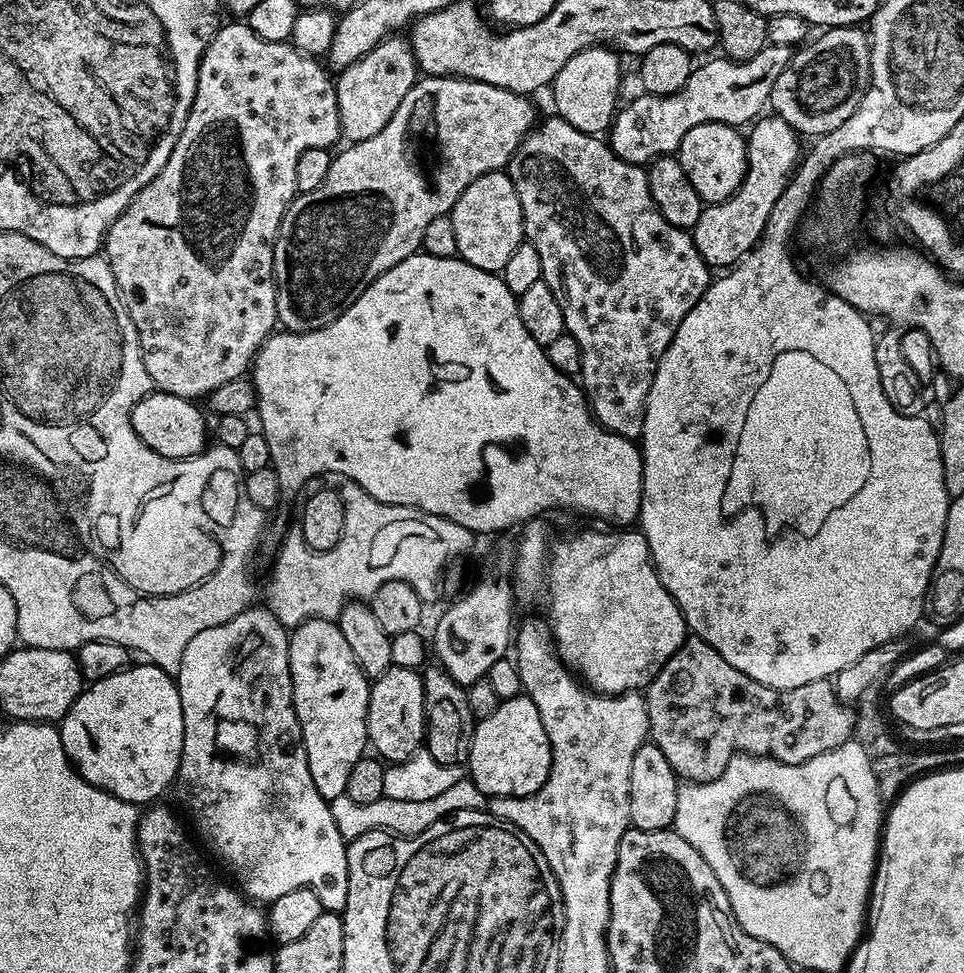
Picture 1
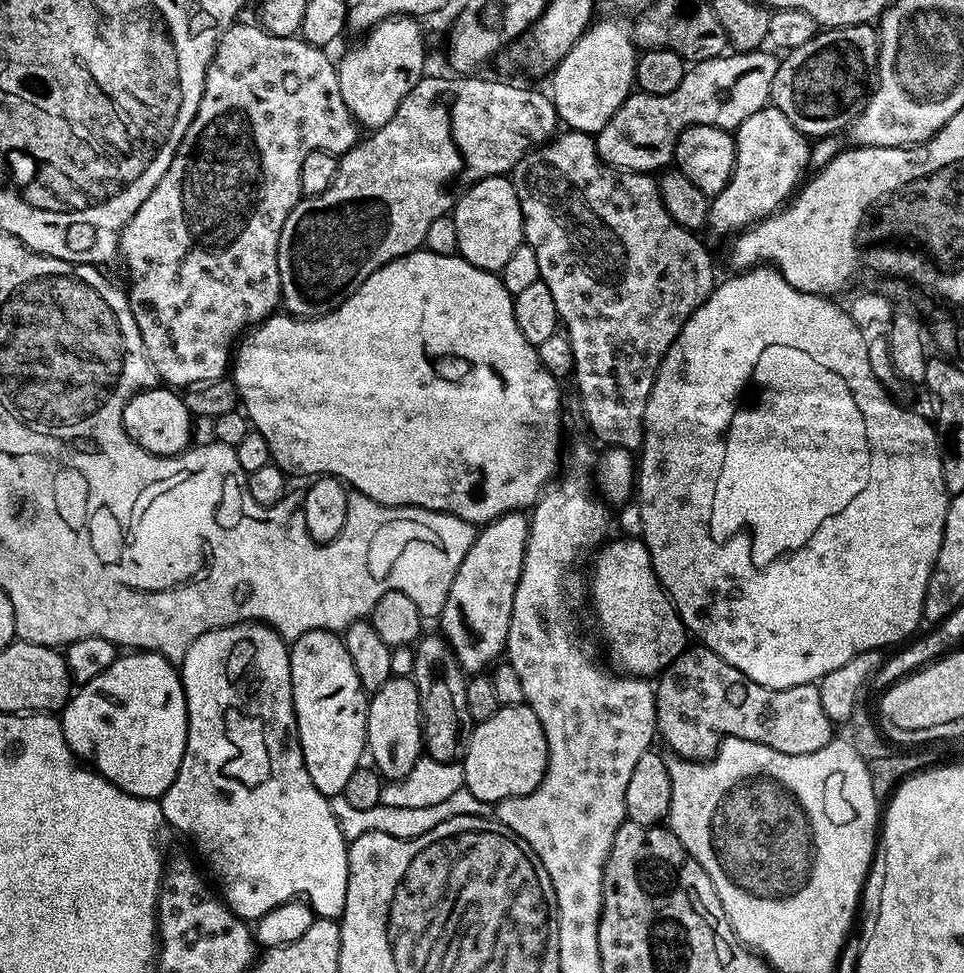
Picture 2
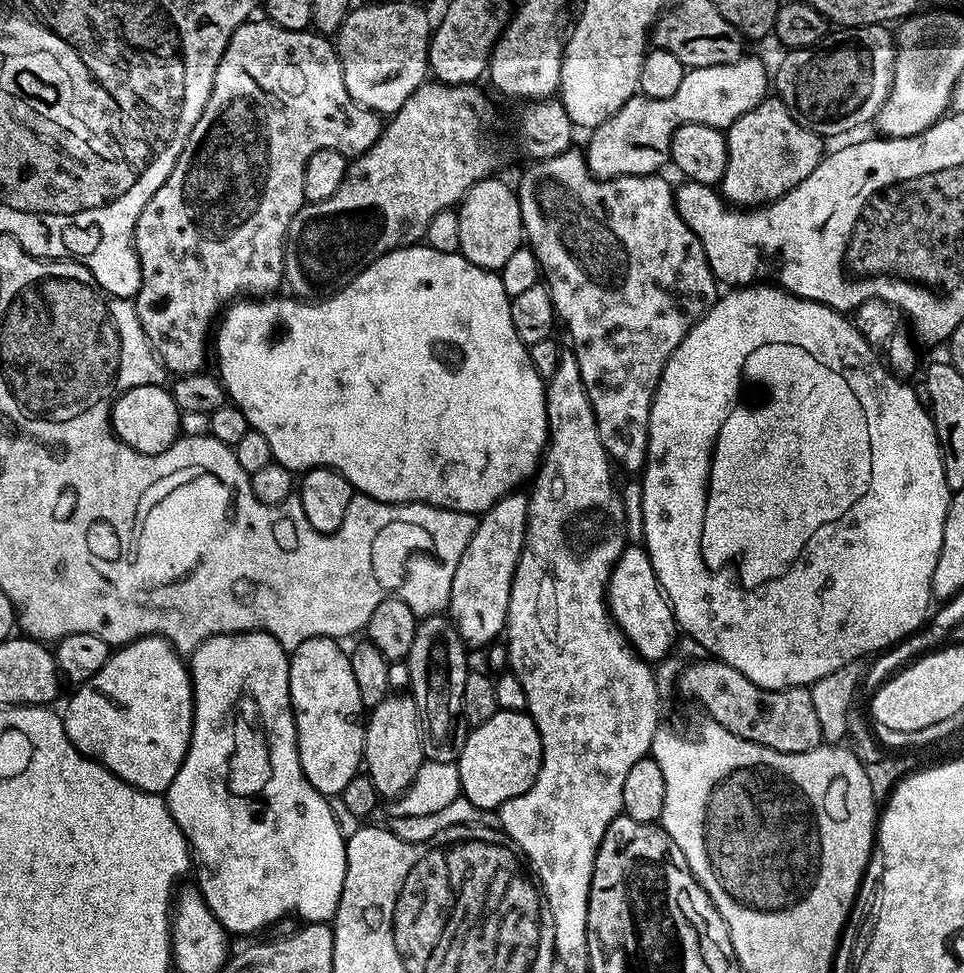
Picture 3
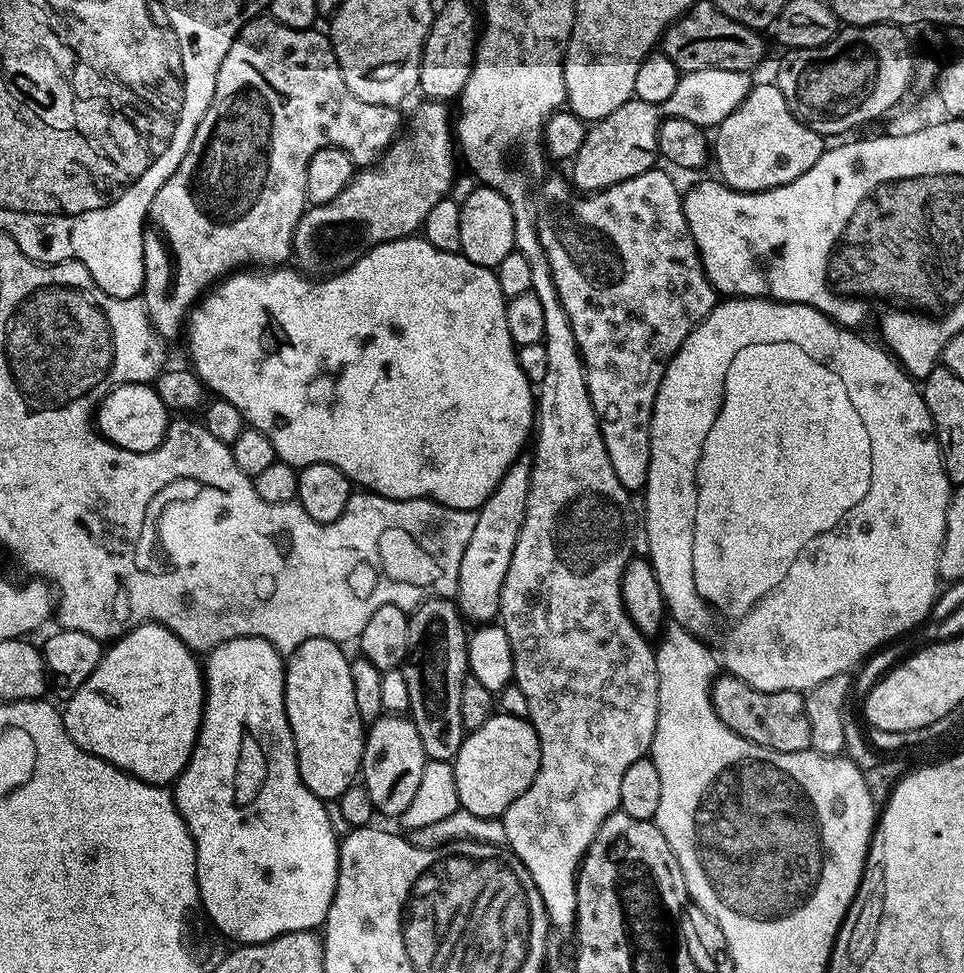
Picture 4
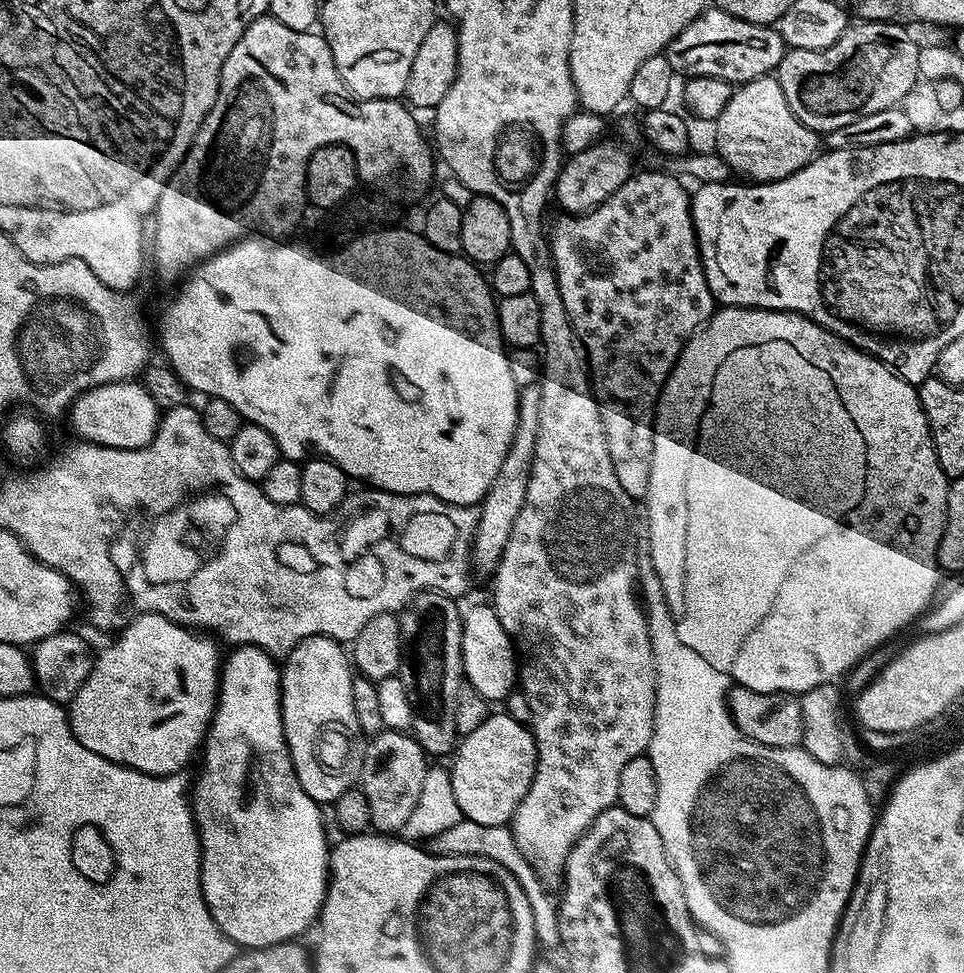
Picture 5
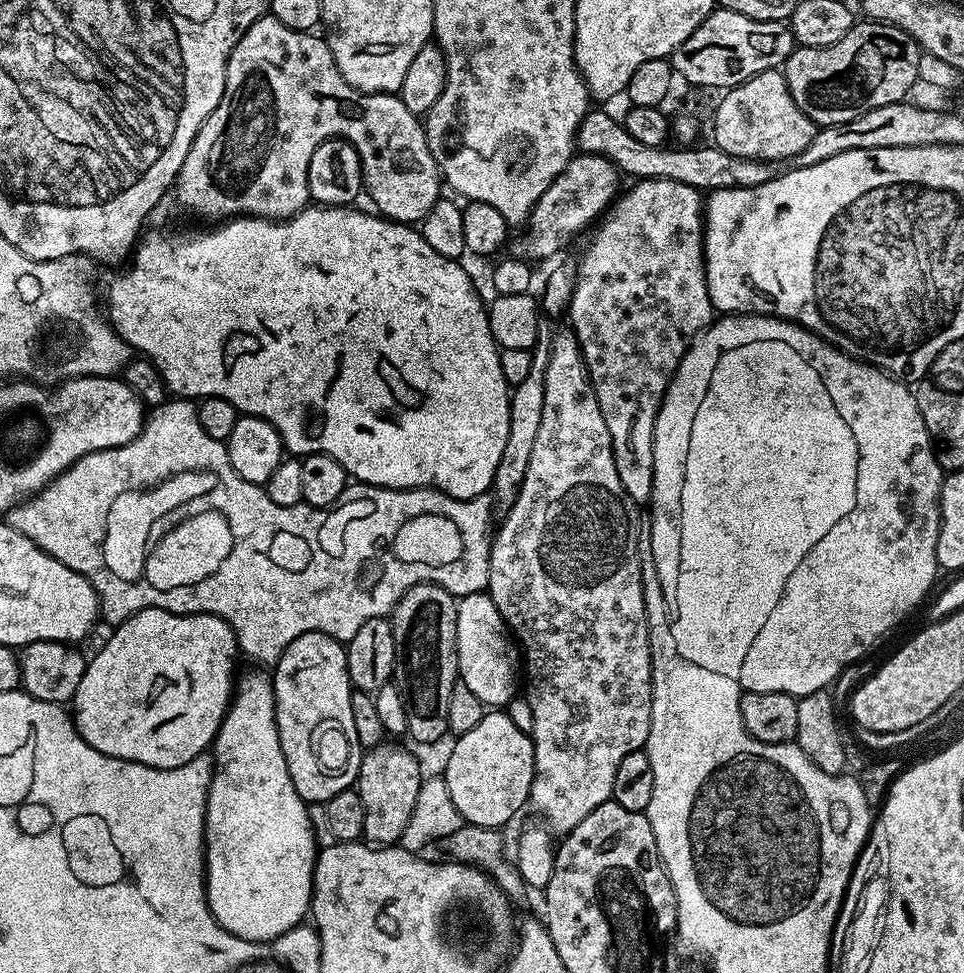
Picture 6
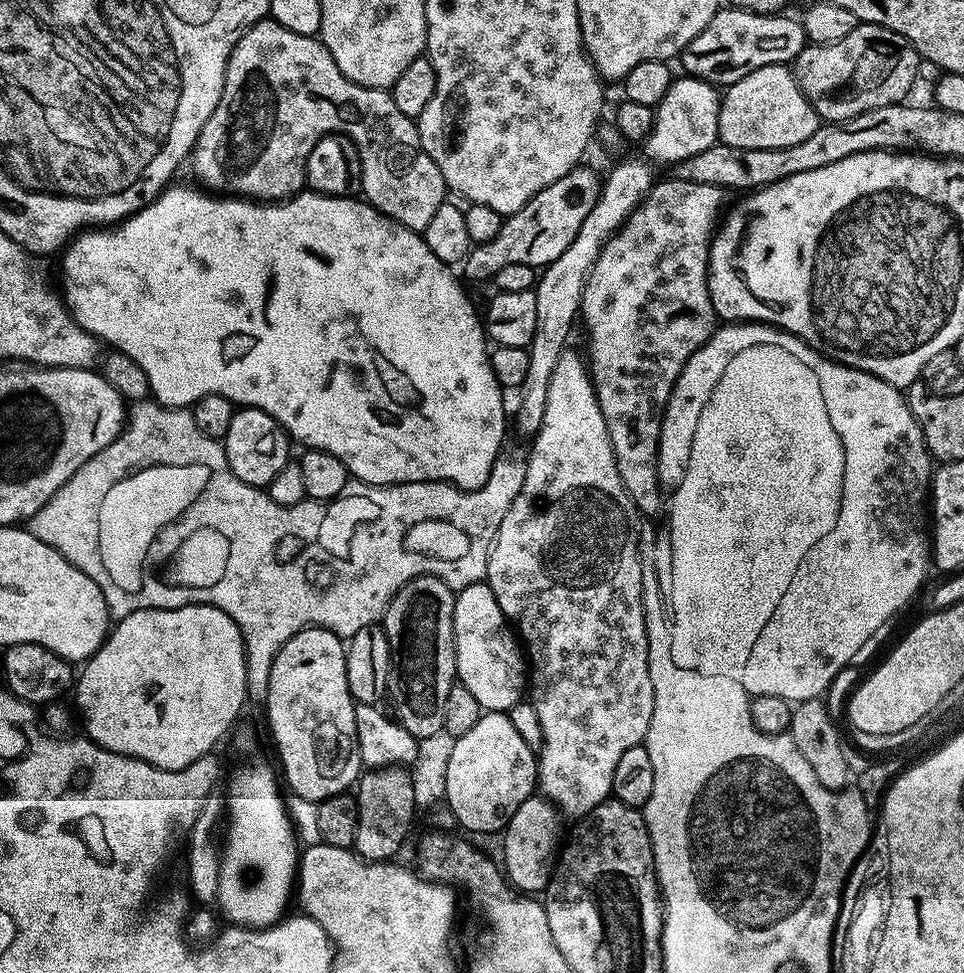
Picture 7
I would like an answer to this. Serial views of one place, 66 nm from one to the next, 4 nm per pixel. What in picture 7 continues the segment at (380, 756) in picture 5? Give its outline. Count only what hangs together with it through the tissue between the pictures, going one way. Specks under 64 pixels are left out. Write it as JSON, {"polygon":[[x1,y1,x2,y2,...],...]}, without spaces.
{"polygon":[[403,767,365,771,354,795,358,802,358,834,354,845,356,855,373,862,391,861,395,857,392,855,403,846,408,836,412,815,418,812,411,775]]}

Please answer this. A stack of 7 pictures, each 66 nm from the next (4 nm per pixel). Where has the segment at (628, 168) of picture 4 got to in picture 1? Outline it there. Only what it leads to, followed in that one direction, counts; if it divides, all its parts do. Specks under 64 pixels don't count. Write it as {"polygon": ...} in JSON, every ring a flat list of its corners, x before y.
{"polygon":[[767,43,749,60,719,58,708,60,705,64,697,63,682,90,665,96,640,94,625,108,623,105,612,118,607,143,612,145,618,158,631,164,648,166,660,156,679,153,686,130,694,130,694,126,710,123,747,125,769,107,774,82,778,82,778,74,786,70,792,54,791,48]]}

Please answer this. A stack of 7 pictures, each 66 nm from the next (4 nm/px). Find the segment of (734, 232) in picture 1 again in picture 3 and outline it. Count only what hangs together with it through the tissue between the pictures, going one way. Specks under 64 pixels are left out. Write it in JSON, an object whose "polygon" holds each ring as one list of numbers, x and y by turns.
{"polygon":[[766,98,742,114,726,130,728,161,718,188,733,206,763,206,794,190,816,169,825,155,825,141,802,126,778,98]]}

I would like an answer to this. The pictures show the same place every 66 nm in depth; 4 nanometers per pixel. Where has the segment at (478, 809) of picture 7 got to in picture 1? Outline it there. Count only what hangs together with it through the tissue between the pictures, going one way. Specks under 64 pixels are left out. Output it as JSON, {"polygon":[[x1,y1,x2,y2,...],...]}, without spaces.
{"polygon":[[526,695,502,700,490,718,477,723,466,765,467,775,489,798,529,796,546,782,554,759,554,740,550,729,542,726,538,706]]}

